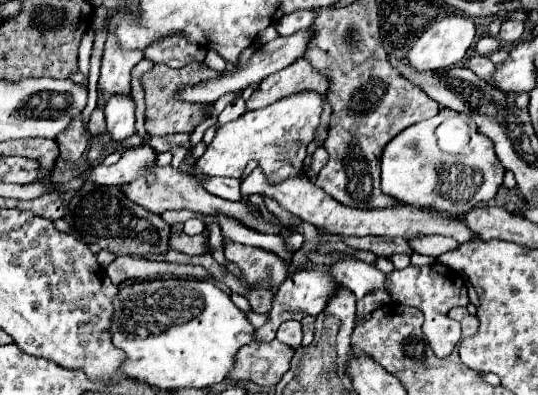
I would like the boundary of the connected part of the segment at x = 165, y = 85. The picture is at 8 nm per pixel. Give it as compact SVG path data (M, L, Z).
M189 62L183 68L169 68L165 64L155 64L151 70L141 77L141 83L145 92L145 102L147 103L145 128L151 136L165 136L171 132L185 132L191 134L193 128L203 124L209 114L207 110L211 104L187 104L185 100L179 100L179 86L183 88L185 84L201 84L207 82L215 76L221 76L221 72L209 68L205 62Z

